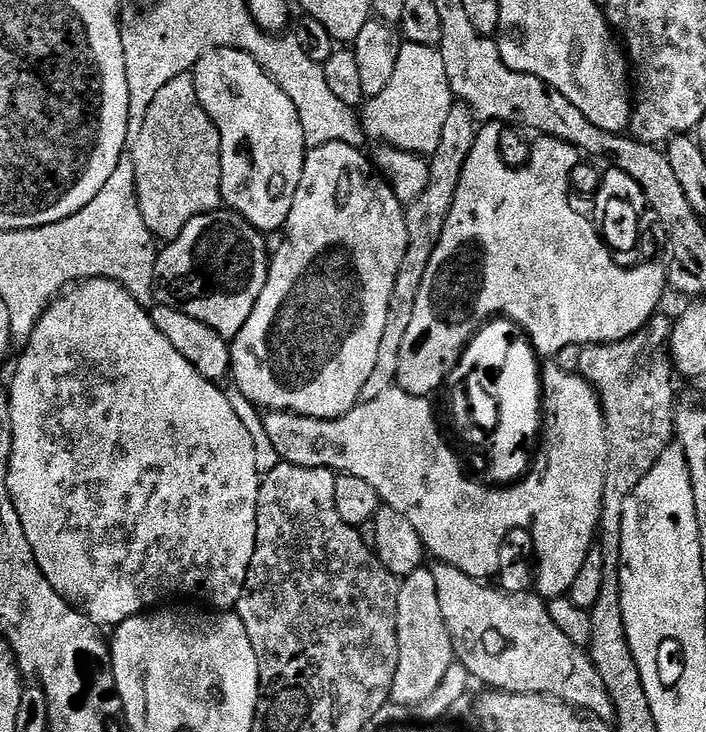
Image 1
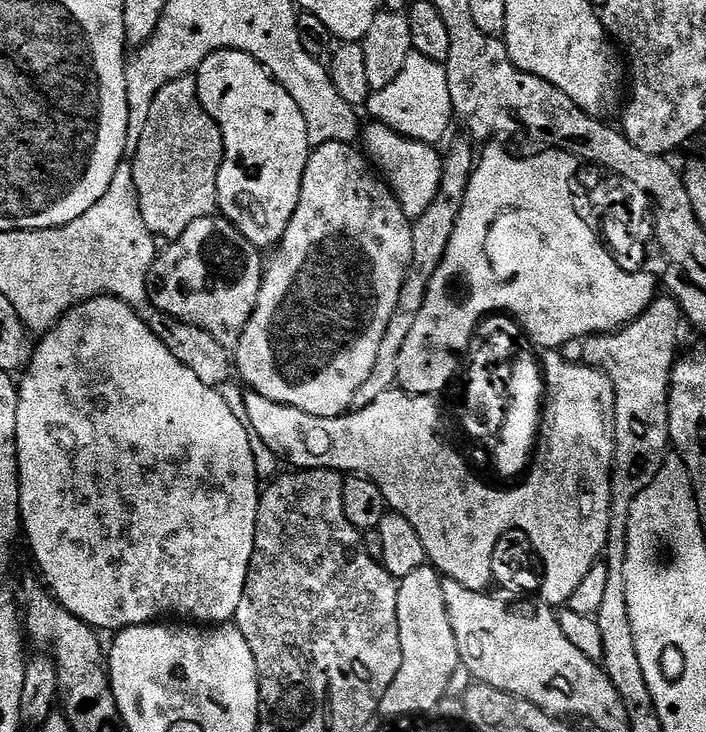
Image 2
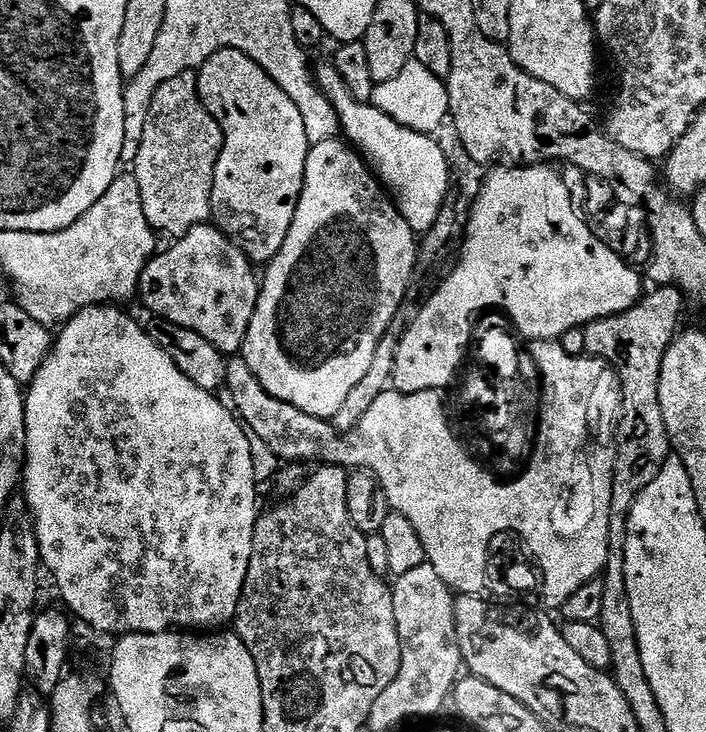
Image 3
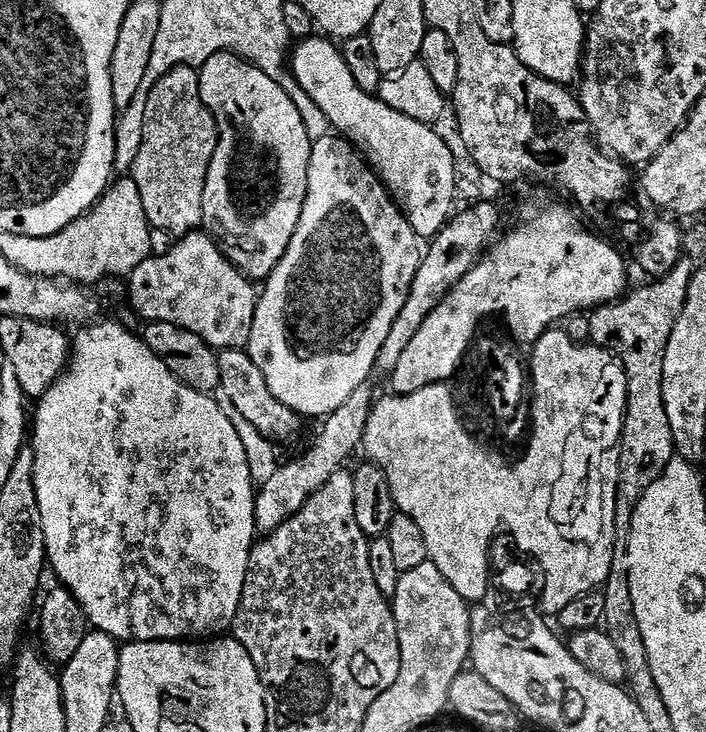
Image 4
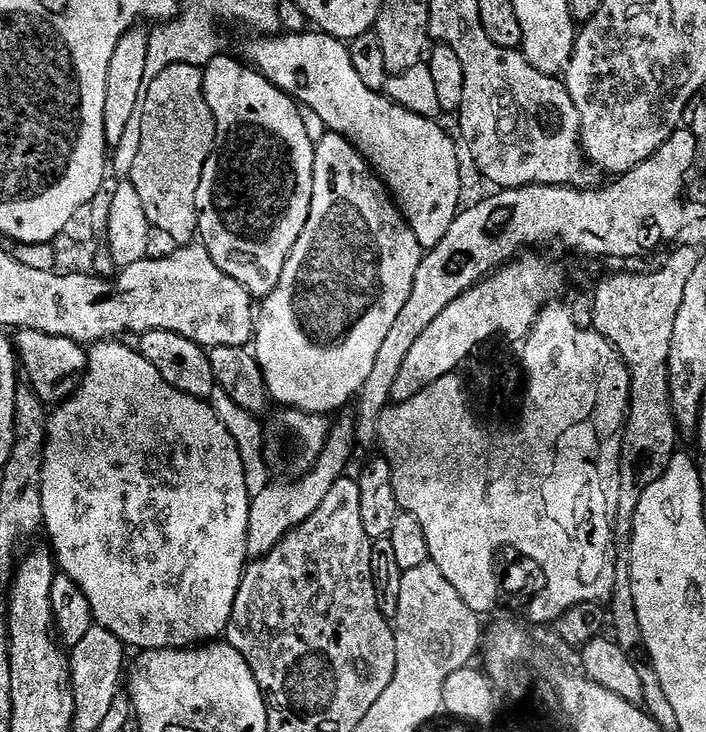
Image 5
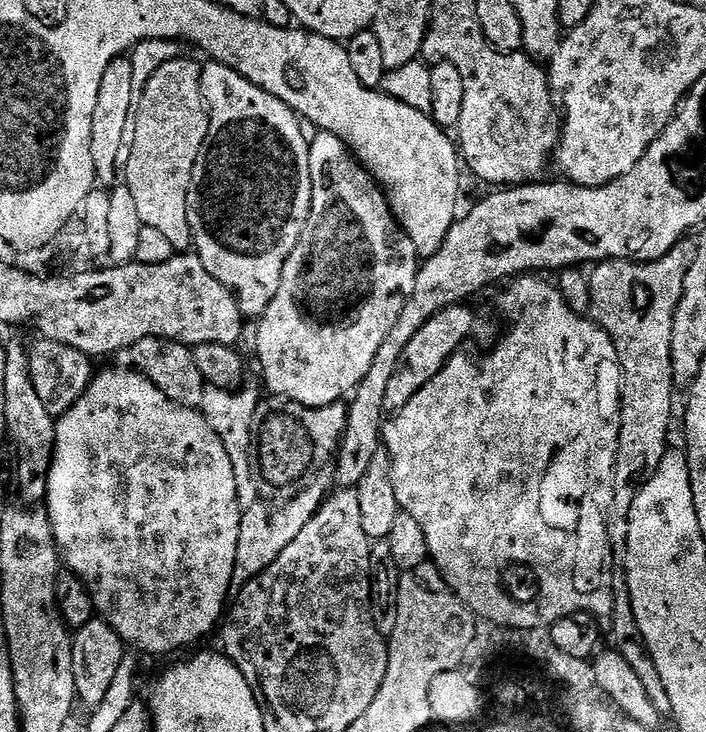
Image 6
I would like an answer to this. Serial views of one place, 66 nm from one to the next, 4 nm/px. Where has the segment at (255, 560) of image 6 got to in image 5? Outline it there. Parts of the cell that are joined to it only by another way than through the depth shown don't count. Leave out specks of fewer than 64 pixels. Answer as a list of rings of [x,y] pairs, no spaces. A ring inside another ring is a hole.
[[[351,415],[344,416],[328,429],[328,438],[315,468],[299,478],[289,479],[284,484],[268,484],[260,493],[251,497],[250,522],[248,523],[248,555],[259,558],[270,554],[282,538],[293,528],[306,522],[318,506],[322,506],[322,498],[330,494],[334,482],[345,479],[348,463],[352,460],[352,451],[358,448],[356,442],[356,421]]]

